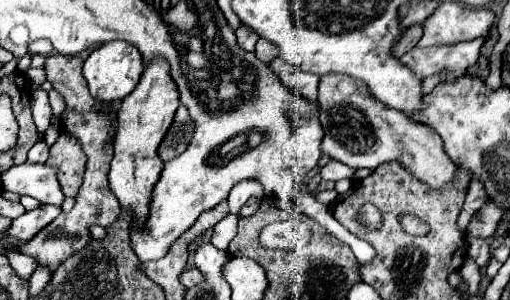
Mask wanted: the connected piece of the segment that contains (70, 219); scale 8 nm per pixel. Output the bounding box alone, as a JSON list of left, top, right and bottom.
[21,109,121,271]

